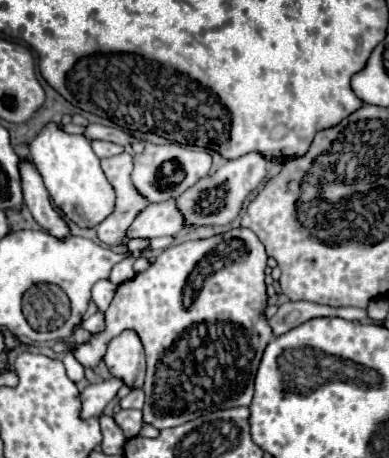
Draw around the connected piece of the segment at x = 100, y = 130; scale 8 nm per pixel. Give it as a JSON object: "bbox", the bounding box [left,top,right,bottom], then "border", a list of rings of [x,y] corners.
{"bbox":[85,125,139,147],"border":[[[89,125],[85,131],[87,139],[103,139],[103,141],[113,141],[123,147],[129,147],[133,141],[139,141],[137,137],[117,129],[117,127],[105,127],[105,125]]]}

